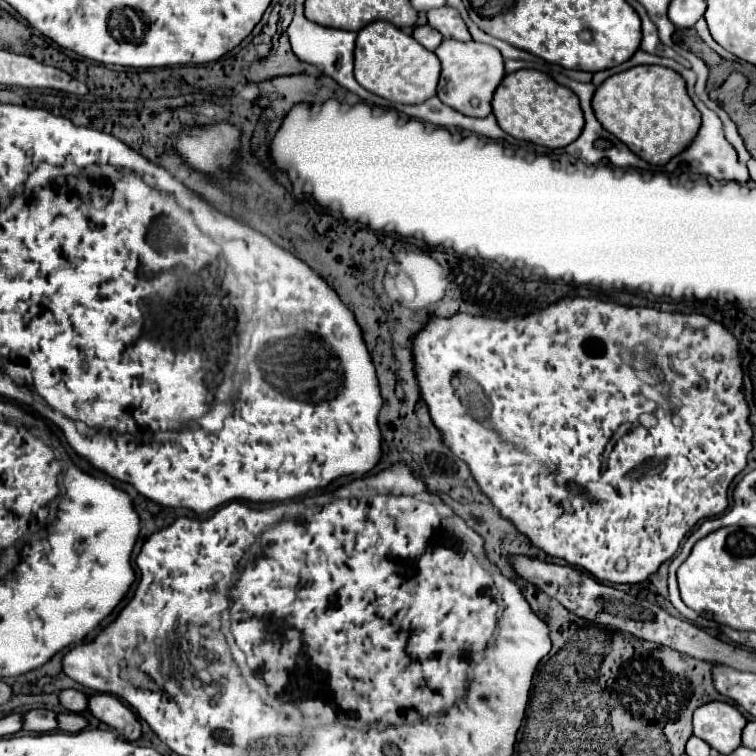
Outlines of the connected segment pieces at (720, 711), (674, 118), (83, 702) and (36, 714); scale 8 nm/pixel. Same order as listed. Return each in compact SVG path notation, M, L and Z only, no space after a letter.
M707 702L693 714L693 734L719 754L731 754L741 746L741 730L747 720L729 702Z
M635 66L609 76L593 96L593 110L607 132L653 166L665 166L681 154L701 128L701 112L689 98L683 78L665 66Z
M63 690L63 692L59 692L61 706L67 712L73 712L73 714L87 712L87 698L89 696L85 692L79 692L79 690Z
M33 708L33 710L23 714L23 730L49 732L49 730L55 730L55 728L57 728L57 722L55 722L55 712L53 710Z

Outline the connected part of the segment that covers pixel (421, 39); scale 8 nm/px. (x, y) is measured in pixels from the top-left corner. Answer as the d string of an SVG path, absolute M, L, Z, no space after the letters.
M417 26L417 28L413 30L413 38L415 38L421 46L425 46L427 50L431 50L431 52L443 42L443 36L441 36L435 28L431 28L431 26Z

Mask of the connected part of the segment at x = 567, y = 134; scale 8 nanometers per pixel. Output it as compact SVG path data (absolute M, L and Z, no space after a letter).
M517 70L507 74L493 96L493 114L509 136L533 142L545 148L565 148L583 130L583 110L573 90L557 84L549 74L539 70Z

